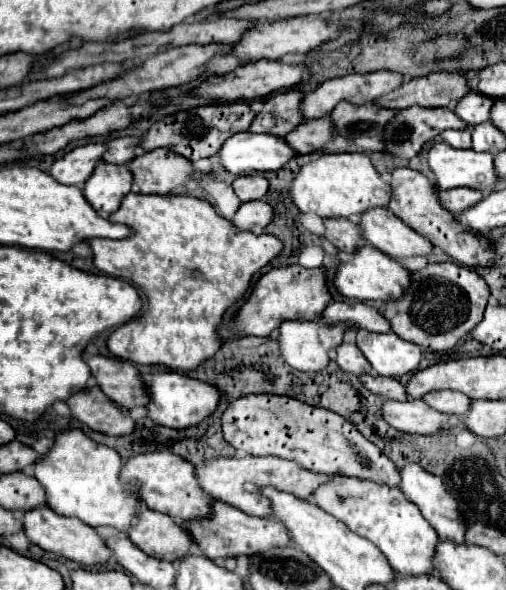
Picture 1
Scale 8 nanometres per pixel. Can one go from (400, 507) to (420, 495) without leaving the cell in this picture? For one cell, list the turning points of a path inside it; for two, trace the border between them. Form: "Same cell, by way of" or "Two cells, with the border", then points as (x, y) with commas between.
Two cells, with the border (398, 487), (403, 492), (403, 495), (410, 502), (415, 503), (421, 510), (423, 517), (437, 531), (439, 540)

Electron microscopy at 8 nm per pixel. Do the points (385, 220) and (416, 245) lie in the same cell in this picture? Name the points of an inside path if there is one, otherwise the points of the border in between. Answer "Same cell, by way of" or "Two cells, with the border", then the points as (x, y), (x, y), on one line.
Same cell, by way of (397, 239)

